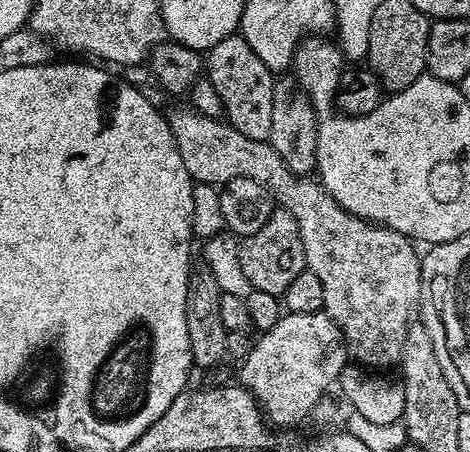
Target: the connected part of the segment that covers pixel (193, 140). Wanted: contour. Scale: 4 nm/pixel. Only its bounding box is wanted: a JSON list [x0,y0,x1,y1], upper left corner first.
[168,110,422,370]

